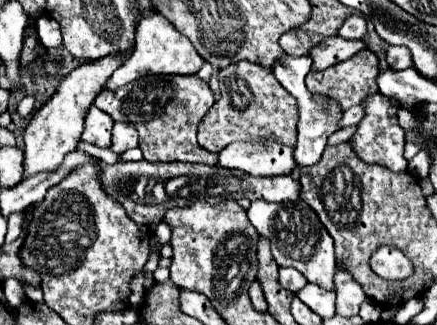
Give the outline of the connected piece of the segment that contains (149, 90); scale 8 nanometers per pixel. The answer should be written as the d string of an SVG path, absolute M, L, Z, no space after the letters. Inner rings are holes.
M146 74L146 76L136 78L134 82L130 82L126 86L120 86L118 90L100 92L94 104L102 112L112 116L112 120L126 122L126 124L130 124L130 126L134 126L138 130L138 134L140 134L140 150L144 152L144 160L150 160L150 162L176 162L176 160L180 160L180 162L200 162L200 164L208 164L208 166L216 166L216 162L218 162L218 154L204 150L196 142L196 128L198 128L202 116L214 104L212 90L208 88L208 84L204 80L198 78L198 74L192 74L192 76Z

